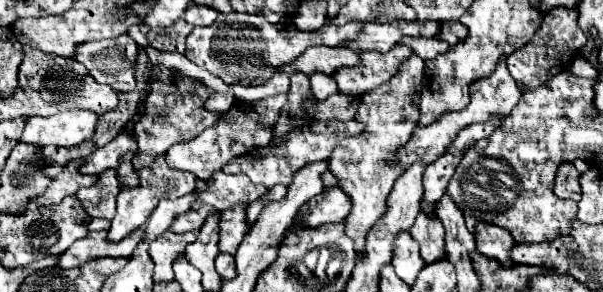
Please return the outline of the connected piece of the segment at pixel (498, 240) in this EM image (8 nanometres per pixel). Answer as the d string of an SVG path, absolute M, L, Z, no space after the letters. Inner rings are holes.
M477 224L475 242L477 242L477 250L481 254L499 260L505 268L515 266L509 260L509 250L513 250L513 246L515 246L509 230L493 226L493 224Z

